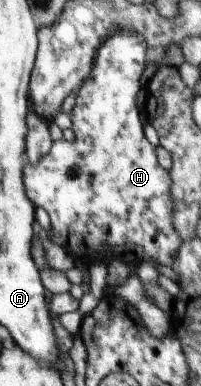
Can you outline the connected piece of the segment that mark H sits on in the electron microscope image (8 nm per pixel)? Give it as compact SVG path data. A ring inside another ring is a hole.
M122 29L120 33L116 32L110 39L106 39L104 43L100 46L100 49L96 51L96 59L94 59L94 67L92 67L92 73L90 77L82 83L80 91L77 93L76 105L70 113L70 119L72 120L72 129L74 131L74 141L71 142L61 142L53 143L48 155L44 155L40 159L38 165L28 165L24 164L24 187L26 187L26 195L30 199L35 207L42 207L46 210L50 218L50 231L47 235L41 234L33 237L31 243L31 254L36 267L39 271L44 271L44 269L50 269L46 259L44 259L44 245L45 239L52 241L56 245L60 245L63 250L70 255L72 260L78 261L82 260L85 262L86 266L90 268L92 263L100 262L108 266L110 263L116 259L126 263L130 267L135 267L140 265L140 263L151 263L154 269L158 269L157 265L172 267L174 263L174 257L180 247L184 245L184 241L178 237L178 233L174 231L174 225L172 225L172 213L174 213L174 201L170 197L170 185L172 185L172 179L170 179L170 173L168 170L164 169L158 163L158 158L156 157L156 148L148 142L144 136L144 127L142 126L142 118L138 109L138 103L136 103L136 97L138 97L138 91L140 91L140 77L144 73L144 67L146 67L146 41L140 33L136 31L130 31L130 29ZM105 247L108 247L108 253L104 254Z

